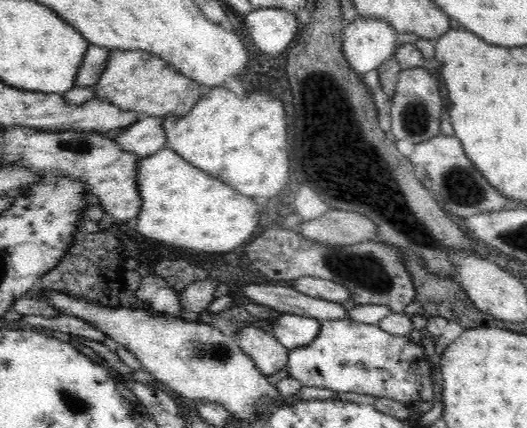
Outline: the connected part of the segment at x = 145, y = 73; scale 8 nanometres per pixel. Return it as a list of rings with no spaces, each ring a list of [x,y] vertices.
[[[114,50],[110,52],[110,58],[106,63],[106,70],[98,83],[94,86],[95,98],[110,101],[111,104],[118,106],[126,112],[134,112],[138,117],[184,117],[187,116],[192,108],[198,104],[198,100],[206,92],[204,86],[188,79],[188,77],[178,72],[178,69],[168,67],[162,59],[143,51],[122,51]]]

